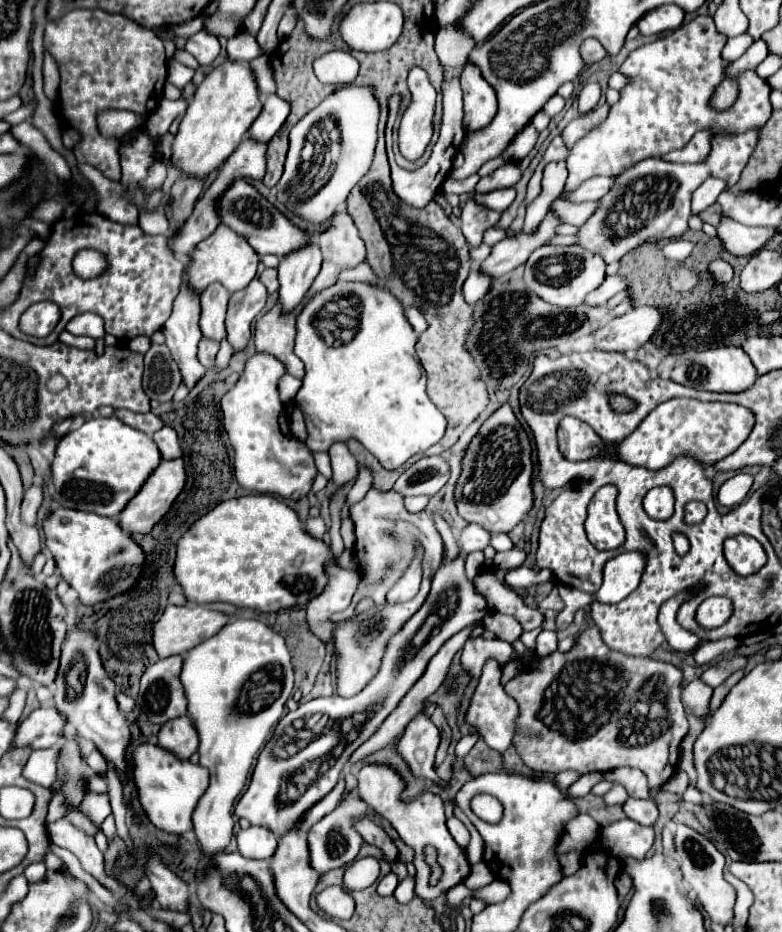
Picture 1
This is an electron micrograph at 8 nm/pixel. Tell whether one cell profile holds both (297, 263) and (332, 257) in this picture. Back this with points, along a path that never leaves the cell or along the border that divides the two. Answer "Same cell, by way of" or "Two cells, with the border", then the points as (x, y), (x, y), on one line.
Two cells, with the border (303, 302), (313, 286), (315, 277), (317, 277), (321, 270), (323, 256), (316, 240)

